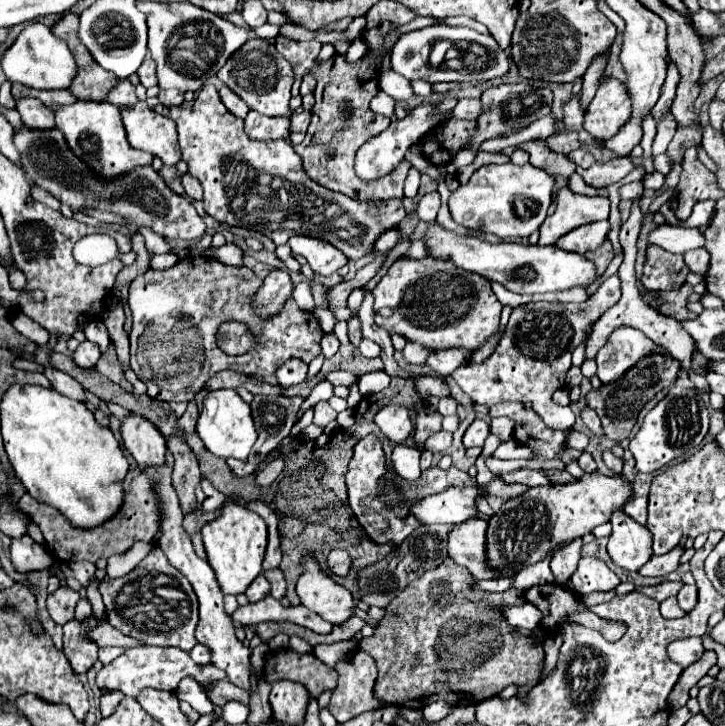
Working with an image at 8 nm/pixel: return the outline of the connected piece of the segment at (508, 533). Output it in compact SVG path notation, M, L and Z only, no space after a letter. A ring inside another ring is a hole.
M585 474L573 484L529 488L521 496L503 502L501 510L489 518L485 532L487 566L497 572L499 578L513 578L523 568L547 558L551 550L589 534L599 524L605 524L631 494L633 490L627 480L603 474Z

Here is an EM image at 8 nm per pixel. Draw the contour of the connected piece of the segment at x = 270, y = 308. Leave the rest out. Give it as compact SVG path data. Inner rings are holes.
M271 270L261 288L253 294L253 308L259 318L277 314L293 294L293 282L285 270Z

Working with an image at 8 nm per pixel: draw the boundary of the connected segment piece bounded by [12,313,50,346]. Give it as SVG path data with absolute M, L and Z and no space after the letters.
M23 313L15 314L12 324L20 334L39 346L45 345L49 341L49 332Z

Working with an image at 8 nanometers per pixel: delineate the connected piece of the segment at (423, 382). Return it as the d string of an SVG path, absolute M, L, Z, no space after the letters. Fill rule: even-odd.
M417 376L415 378L415 392L421 398L427 398L427 396L441 398L441 396L449 396L449 386L443 380L437 380L431 376Z

